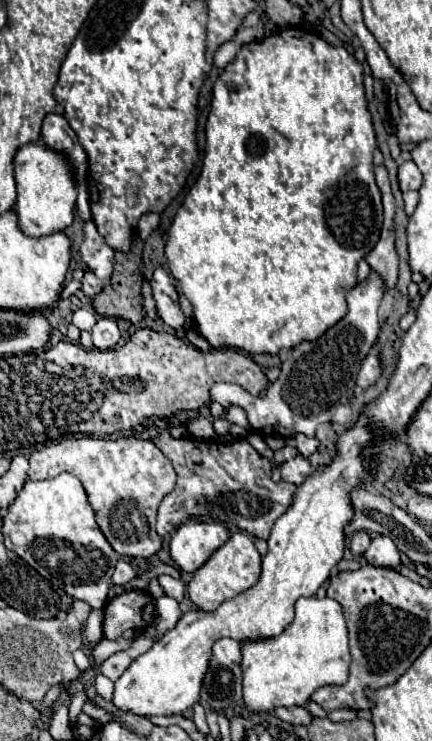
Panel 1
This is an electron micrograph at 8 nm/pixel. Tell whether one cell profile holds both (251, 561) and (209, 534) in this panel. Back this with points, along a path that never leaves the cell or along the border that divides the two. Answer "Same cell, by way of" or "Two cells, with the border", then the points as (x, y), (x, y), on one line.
Two cells, with the border (193, 574), (211, 558), (215, 550), (218, 550), (227, 542), (231, 531)

